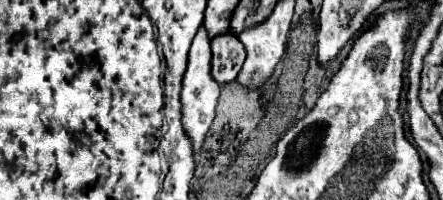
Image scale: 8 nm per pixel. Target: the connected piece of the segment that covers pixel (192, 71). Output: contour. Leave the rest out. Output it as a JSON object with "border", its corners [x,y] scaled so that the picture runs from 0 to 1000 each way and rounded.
{"border":[[[451,130],[447,170],[438,180],[429,280],[424,280],[424,340],[415,360],[415,410],[411,410],[411,620],[433,700],[438,760],[451,750],[451,580],[483,580],[483,540],[492,510],[497,470],[497,420],[483,410],[474,370],[474,190],[460,130]]]}

